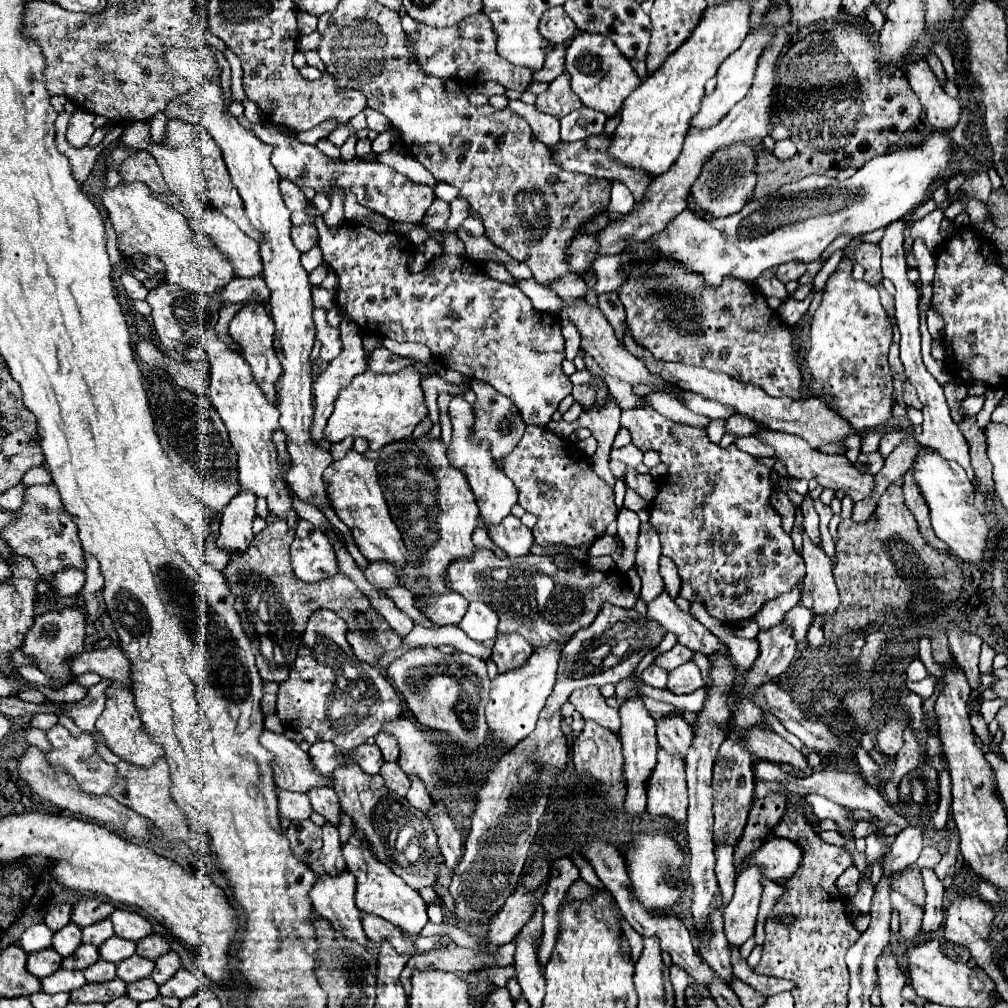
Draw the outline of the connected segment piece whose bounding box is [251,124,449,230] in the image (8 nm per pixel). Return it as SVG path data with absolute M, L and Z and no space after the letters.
M255 124L251 132L263 144L273 146L273 154L271 154L273 166L277 168L281 178L287 178L297 186L309 186L317 192L321 192L325 186L349 188L349 190L355 192L359 204L363 204L365 208L369 208L373 212L383 214L391 222L421 224L425 215L425 220L423 220L425 226L431 226L435 230L443 230L447 220L449 220L449 204L435 198L435 193L431 187L405 178L403 174L395 172L391 166L385 166L385 164L379 164L379 162L365 162L365 160L349 160L349 162L331 160L317 146L303 144L297 138L285 136L283 132L269 132L261 124Z

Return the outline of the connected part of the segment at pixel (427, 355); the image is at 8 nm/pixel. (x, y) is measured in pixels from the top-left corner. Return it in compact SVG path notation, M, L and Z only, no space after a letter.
M381 338L381 346L391 350L393 354L413 358L413 360L431 360L431 352L425 344L401 344L391 338Z

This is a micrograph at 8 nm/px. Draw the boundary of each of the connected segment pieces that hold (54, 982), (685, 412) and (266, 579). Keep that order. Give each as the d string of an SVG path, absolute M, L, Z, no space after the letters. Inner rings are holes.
M59 968L55 974L41 980L43 992L57 994L57 992L71 992L85 984L85 976L81 970L63 970Z
M651 392L643 396L643 400L649 400L649 406L657 408L665 416L671 416L673 420L685 420L687 424L705 424L705 426L709 424L709 418L693 414L689 408L685 408L679 400L675 400L667 392Z
M273 520L267 524L263 532L259 532L253 538L249 552L245 552L245 556L235 556L235 558L229 556L229 564L223 570L223 574L229 580L231 592L237 598L235 608L251 640L261 678L267 682L277 682L277 684L289 678L289 670L295 662L301 634L305 632L307 620L315 610L333 610L337 616L341 616L347 622L349 634L351 634L347 636L347 642L351 644L353 652L359 656L361 662L367 662L373 666L373 660L377 660L381 652L399 648L401 638L387 624L387 620L377 610L371 608L363 592L343 572L333 576L333 580L321 580L319 588L311 588L311 584L305 584L303 580L297 580L297 576L293 576L293 568L289 560L289 546L293 542L293 536L295 536L295 530L289 530L285 520ZM359 614L367 618L373 630L373 640L369 640L369 636L365 636L363 630L357 626L355 618Z

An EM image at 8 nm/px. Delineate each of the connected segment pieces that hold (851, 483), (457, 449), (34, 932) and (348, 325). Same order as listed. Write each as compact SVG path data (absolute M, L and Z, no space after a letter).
M765 430L757 434L765 444L775 448L777 458L787 466L787 472L791 478L805 478L811 480L815 478L821 486L825 488L833 488L833 490L843 490L845 494L849 494L853 498L853 502L859 502L863 498L867 498L873 488L875 488L875 478L873 474L865 474L859 472L845 456L829 456L823 454L819 450L809 448L809 444L805 444L805 440L801 440L799 436L789 436L785 432L773 432L773 430Z
M453 396L453 398L451 398L451 404L449 404L449 418L451 418L451 424L453 424L453 438L451 438L447 456L449 456L449 460L455 464L455 468L459 468L459 470L467 476L467 480L469 480L469 484L471 484L475 496L477 496L477 504L479 504L483 522L485 522L485 524L499 524L499 522L503 522L505 516L509 516L511 508L517 504L517 490L513 488L513 482L503 474L503 470L497 468L497 464L493 464L493 458L489 456L489 446L487 446L487 444L479 444L479 446L477 446L477 444L473 444L473 440L469 440L469 424L473 422L471 404L465 402L461 396Z
M33 924L23 932L21 948L27 954L37 952L37 950L45 950L45 948L51 946L51 938L53 938L53 932L47 924Z
M343 318L343 320L341 320L339 330L341 330L343 350L341 350L341 354L339 354L333 362L329 362L327 370L325 370L325 372L321 372L321 376L319 376L319 378L317 378L317 382L313 384L313 396L315 396L313 438L315 438L315 440L321 440L321 432L323 432L325 424L327 424L327 418L329 418L329 416L331 416L331 412L333 412L333 404L335 404L335 400L337 400L337 396L339 396L341 388L347 388L347 386L351 384L353 376L363 374L363 372L367 372L367 370L369 370L369 358L371 358L371 354L369 354L369 352L365 352L365 348L363 348L361 330L359 330L359 328L357 328L351 320L347 320L347 318Z

